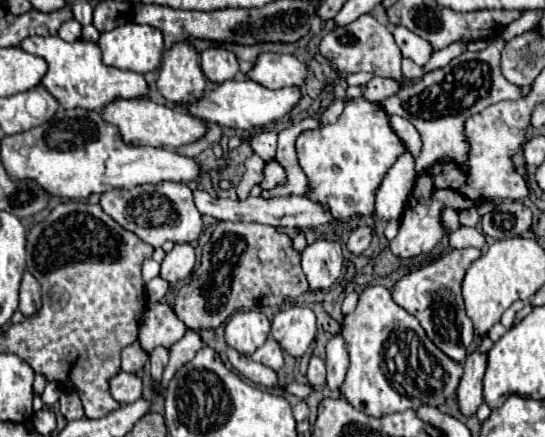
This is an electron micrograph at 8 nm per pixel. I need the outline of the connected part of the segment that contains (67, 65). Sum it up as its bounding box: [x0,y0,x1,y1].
[19,37,149,109]

